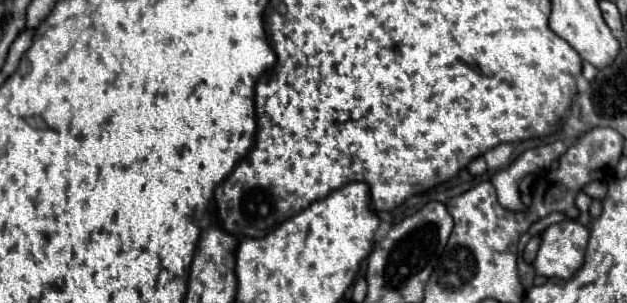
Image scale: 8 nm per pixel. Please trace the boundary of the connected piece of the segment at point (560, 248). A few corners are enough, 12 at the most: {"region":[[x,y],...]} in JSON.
{"region":[[577,220],[541,234],[533,268],[571,278],[583,264],[589,230]]}

